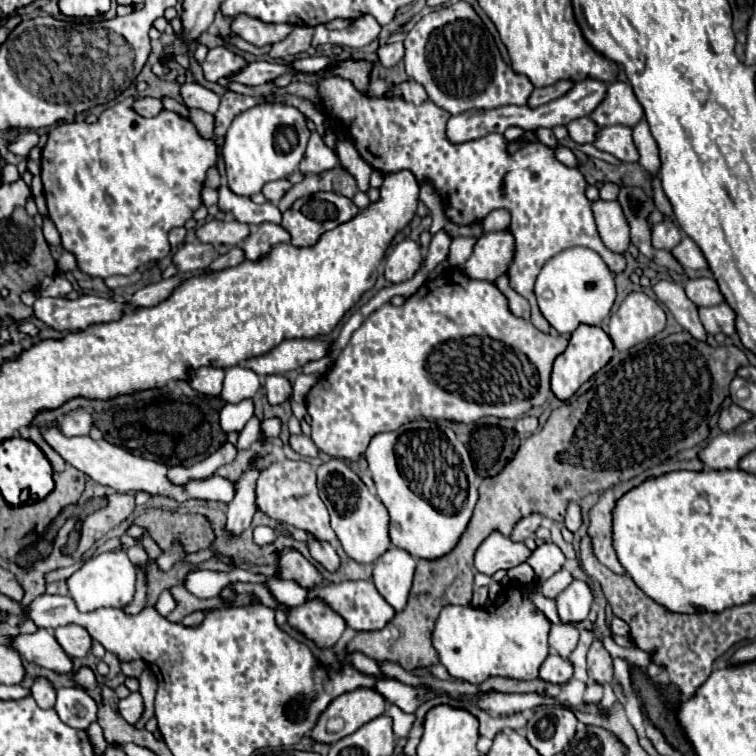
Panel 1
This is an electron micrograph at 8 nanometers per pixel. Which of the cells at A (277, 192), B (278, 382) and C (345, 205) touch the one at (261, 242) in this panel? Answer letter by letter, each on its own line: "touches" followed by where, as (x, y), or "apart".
A: apart
B: apart
C: touches (287, 231)

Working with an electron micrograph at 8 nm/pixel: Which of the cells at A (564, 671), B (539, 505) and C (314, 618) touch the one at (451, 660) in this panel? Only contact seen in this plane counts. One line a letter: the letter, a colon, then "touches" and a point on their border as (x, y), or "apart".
A: touches (542, 663)
B: touches (434, 626)
C: apart

